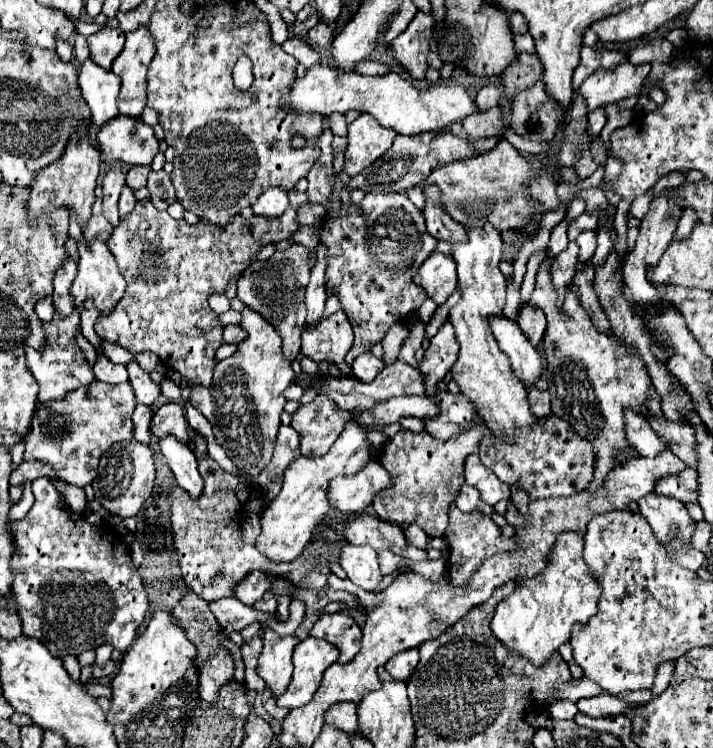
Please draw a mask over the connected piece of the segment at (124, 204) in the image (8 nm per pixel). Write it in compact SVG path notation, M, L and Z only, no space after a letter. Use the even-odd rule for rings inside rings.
M125 189L125 191L121 193L121 199L119 199L119 215L121 215L121 217L125 217L125 215L127 215L127 211L135 207L135 203L137 203L135 193L133 193L133 191L129 191L129 189Z

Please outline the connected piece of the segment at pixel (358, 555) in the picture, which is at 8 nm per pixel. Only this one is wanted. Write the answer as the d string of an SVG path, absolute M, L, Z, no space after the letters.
M345 545L341 549L339 565L345 569L347 577L365 591L375 591L379 587L379 581L383 579L377 553L369 547Z

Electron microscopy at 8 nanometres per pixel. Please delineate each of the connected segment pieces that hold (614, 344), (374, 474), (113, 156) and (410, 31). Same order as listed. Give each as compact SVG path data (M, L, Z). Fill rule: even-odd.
M541 263L537 271L537 285L529 303L543 309L547 315L543 351L547 359L551 411L553 415L565 419L575 435L595 447L595 471L591 483L585 489L585 493L593 495L605 485L609 471L627 461L627 449L631 449L631 445L625 433L625 409L635 413L649 409L647 393L653 383L643 361L635 357L633 351L629 351L625 345L621 345L621 339L609 337L595 329L573 293L567 293L563 307L557 307L547 263Z
M373 459L351 477L335 477L333 485L329 485L329 499L343 513L363 513L373 505L373 497L389 485L391 475Z
M117 115L103 125L97 139L107 161L125 161L131 165L151 163L159 149L153 127L127 115Z
M417 11L409 27L401 33L401 37L393 39L391 45L393 55L411 73L413 79L423 79L429 69L427 55L431 51L433 27L435 27L435 15Z

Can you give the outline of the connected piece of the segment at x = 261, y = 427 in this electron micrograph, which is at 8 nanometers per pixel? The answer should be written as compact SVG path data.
M245 307L241 311L241 329L247 331L247 337L237 343L237 351L225 361L217 361L211 385L193 387L189 399L213 425L215 441L227 451L229 459L241 471L255 475L271 459L275 435L281 425L279 415L287 401L283 391L295 383L297 375L291 361L283 355L277 329L261 313Z

